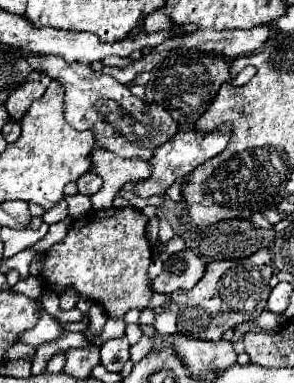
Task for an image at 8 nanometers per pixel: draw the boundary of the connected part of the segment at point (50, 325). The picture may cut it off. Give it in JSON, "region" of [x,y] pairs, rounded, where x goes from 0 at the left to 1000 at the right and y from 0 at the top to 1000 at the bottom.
{"region":[[[122,786],[122,791],[129,791],[122,802],[136,802],[136,833],[129,833],[122,854],[61,875],[61,890],[68,890],[68,896],[95,896],[95,901],[116,901],[116,906],[143,901],[150,890],[184,890],[184,885],[197,885],[197,880],[218,869],[218,864],[204,859],[197,838],[150,812],[143,791],[136,791],[136,786]]]}

